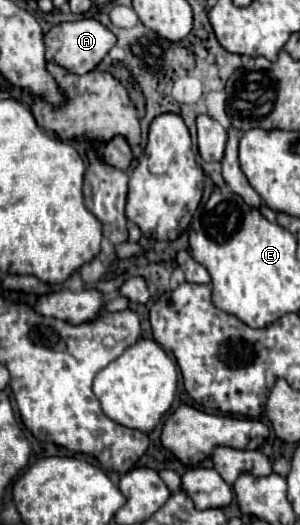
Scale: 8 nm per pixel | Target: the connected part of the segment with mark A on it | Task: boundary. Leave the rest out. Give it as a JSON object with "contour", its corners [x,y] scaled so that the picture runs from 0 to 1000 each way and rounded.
{"contour":[[[267,36],[267,40],[240,40],[240,44],[200,44],[147,67],[153,116],[200,124],[247,143],[280,143],[280,139],[307,135],[347,112],[347,105],[367,97],[367,90],[380,90],[380,82],[387,82],[380,63],[360,59],[320,36]]]}

